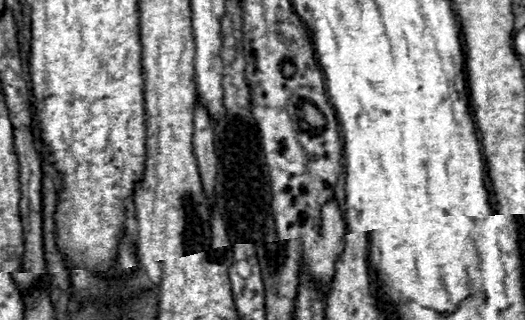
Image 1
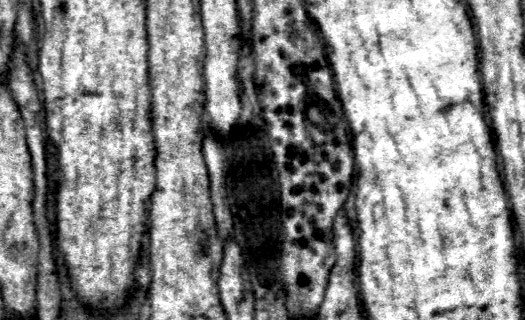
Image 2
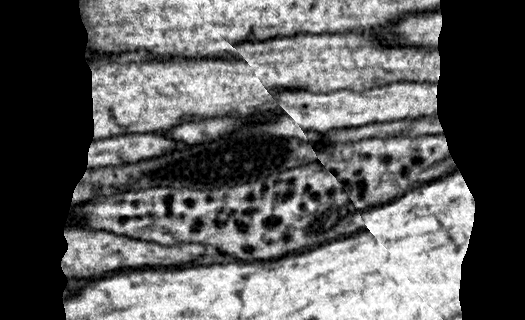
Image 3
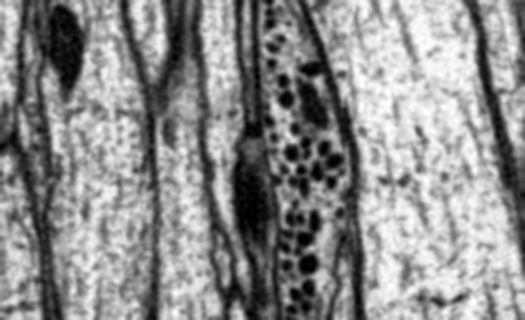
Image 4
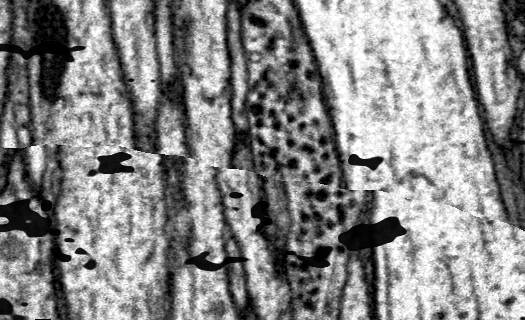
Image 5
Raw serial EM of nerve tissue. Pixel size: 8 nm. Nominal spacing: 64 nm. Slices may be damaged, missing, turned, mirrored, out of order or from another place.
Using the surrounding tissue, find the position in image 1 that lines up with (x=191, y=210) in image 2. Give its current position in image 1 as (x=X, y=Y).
(x=180, y=211)

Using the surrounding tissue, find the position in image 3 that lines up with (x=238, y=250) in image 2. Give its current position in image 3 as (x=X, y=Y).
(x=178, y=147)

